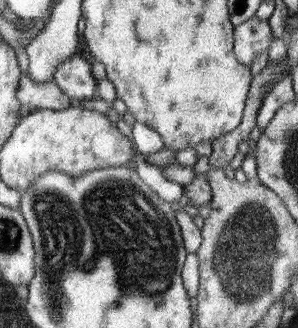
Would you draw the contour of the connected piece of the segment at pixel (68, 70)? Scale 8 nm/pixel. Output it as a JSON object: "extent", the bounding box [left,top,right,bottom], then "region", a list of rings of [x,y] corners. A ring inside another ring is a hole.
{"extent":[53,53,97,99],"region":[[[79,53],[67,57],[57,65],[53,73],[53,83],[67,95],[75,99],[93,99],[97,93],[97,79],[91,75],[91,65],[87,65]]]}

